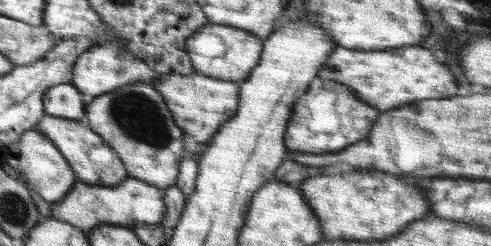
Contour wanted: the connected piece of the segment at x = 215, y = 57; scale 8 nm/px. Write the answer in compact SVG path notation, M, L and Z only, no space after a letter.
M210 23L206 27L200 27L192 37L186 41L186 54L192 60L194 71L208 77L220 78L224 81L242 82L250 77L252 69L258 65L263 50L263 40L245 29L233 28L229 25Z

